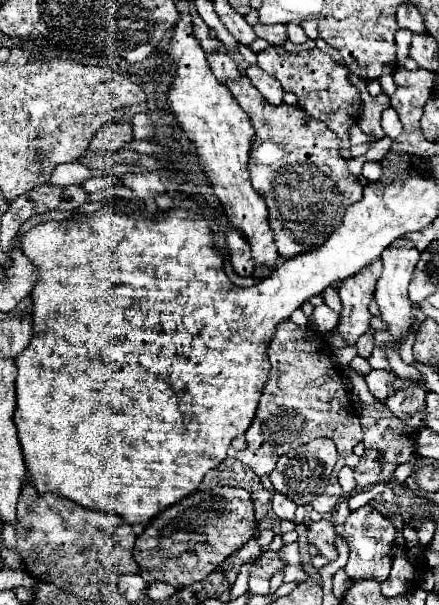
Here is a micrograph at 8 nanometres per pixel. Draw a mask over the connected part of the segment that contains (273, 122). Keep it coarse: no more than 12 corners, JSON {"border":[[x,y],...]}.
{"border":[[226,79],[250,115],[248,171],[282,259],[362,197],[336,133]]}

